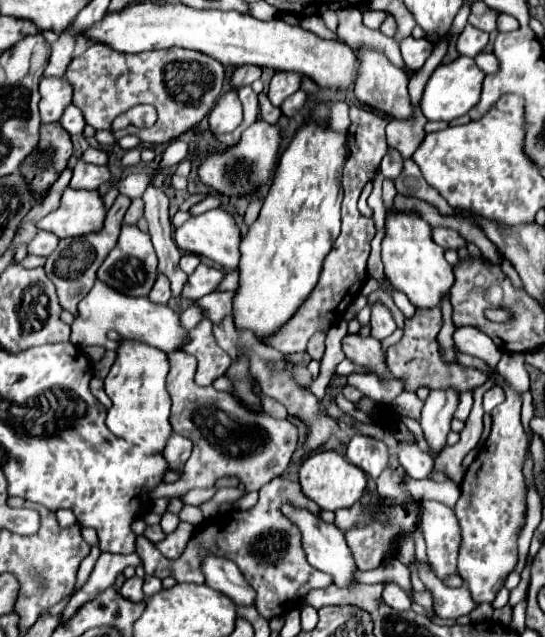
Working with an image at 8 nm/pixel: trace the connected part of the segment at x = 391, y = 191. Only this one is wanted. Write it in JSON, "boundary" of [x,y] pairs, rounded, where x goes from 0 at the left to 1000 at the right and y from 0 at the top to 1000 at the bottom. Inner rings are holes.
{"boundary":[[[705,281],[701,292],[701,311],[710,334],[721,330],[721,314],[727,305],[728,298],[725,297],[723,286],[714,281]]]}

